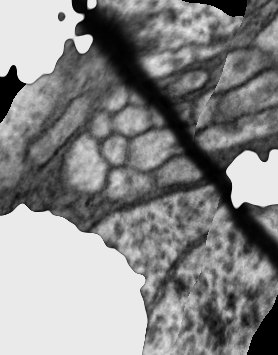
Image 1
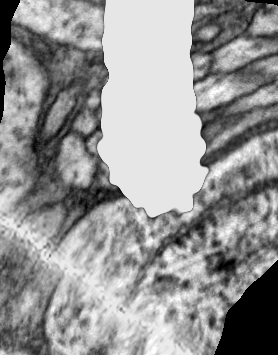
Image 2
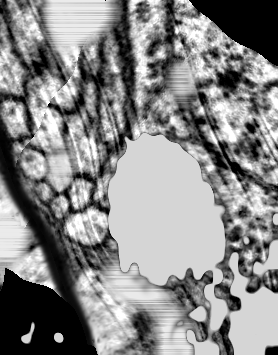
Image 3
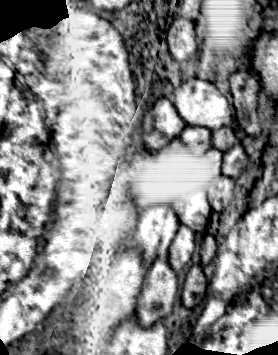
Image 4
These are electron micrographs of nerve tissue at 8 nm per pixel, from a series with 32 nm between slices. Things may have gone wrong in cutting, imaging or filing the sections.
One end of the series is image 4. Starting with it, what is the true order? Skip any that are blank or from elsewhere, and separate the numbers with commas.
4, 1, 3, 2

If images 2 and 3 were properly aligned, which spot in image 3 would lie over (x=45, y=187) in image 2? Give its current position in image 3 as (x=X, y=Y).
(x=102, y=255)

